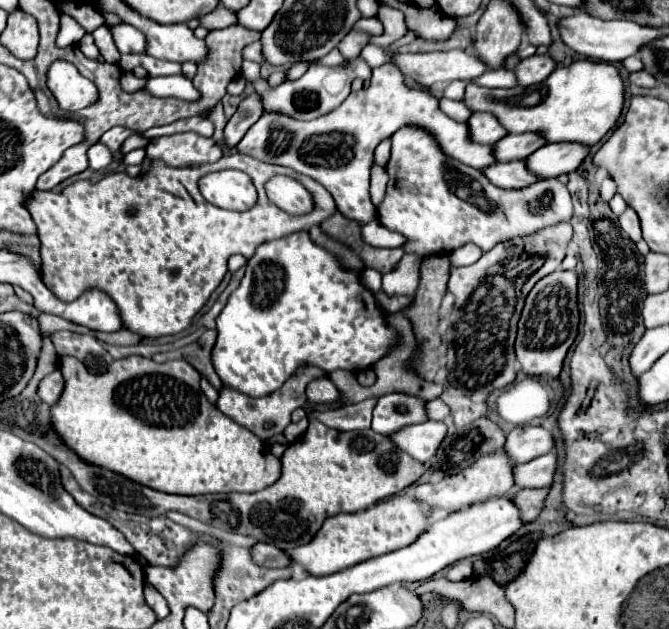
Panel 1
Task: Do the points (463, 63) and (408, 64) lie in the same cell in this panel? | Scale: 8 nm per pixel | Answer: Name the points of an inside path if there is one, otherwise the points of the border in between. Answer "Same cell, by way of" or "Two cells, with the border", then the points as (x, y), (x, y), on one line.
Same cell, by way of (436, 59)

